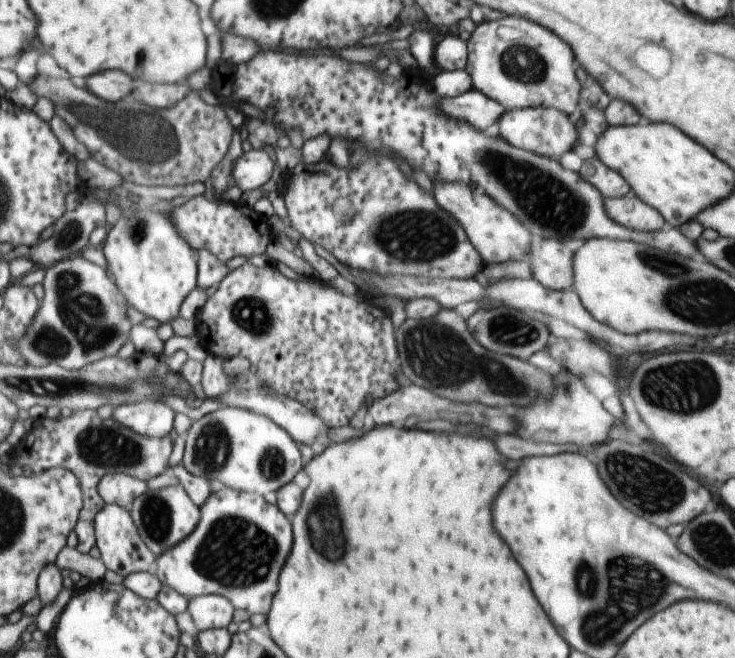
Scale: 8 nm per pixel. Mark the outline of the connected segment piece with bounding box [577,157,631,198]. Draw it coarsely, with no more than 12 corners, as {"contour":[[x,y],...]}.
{"contour":[[595,157],[577,173],[603,198],[631,191],[622,176]]}

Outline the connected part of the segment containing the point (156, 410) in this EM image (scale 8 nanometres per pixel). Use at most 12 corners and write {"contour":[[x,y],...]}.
{"contour":[[167,404],[117,406],[110,418],[137,434],[165,438],[175,428]]}

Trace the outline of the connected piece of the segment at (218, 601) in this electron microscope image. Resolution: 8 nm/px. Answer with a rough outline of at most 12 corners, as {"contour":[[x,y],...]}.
{"contour":[[228,597],[190,599],[188,612],[200,631],[233,622]]}

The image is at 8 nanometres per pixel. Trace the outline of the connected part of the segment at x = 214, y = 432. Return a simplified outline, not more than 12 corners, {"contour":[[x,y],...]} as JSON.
{"contour":[[226,407],[193,422],[183,463],[262,496],[301,468],[269,417]]}

